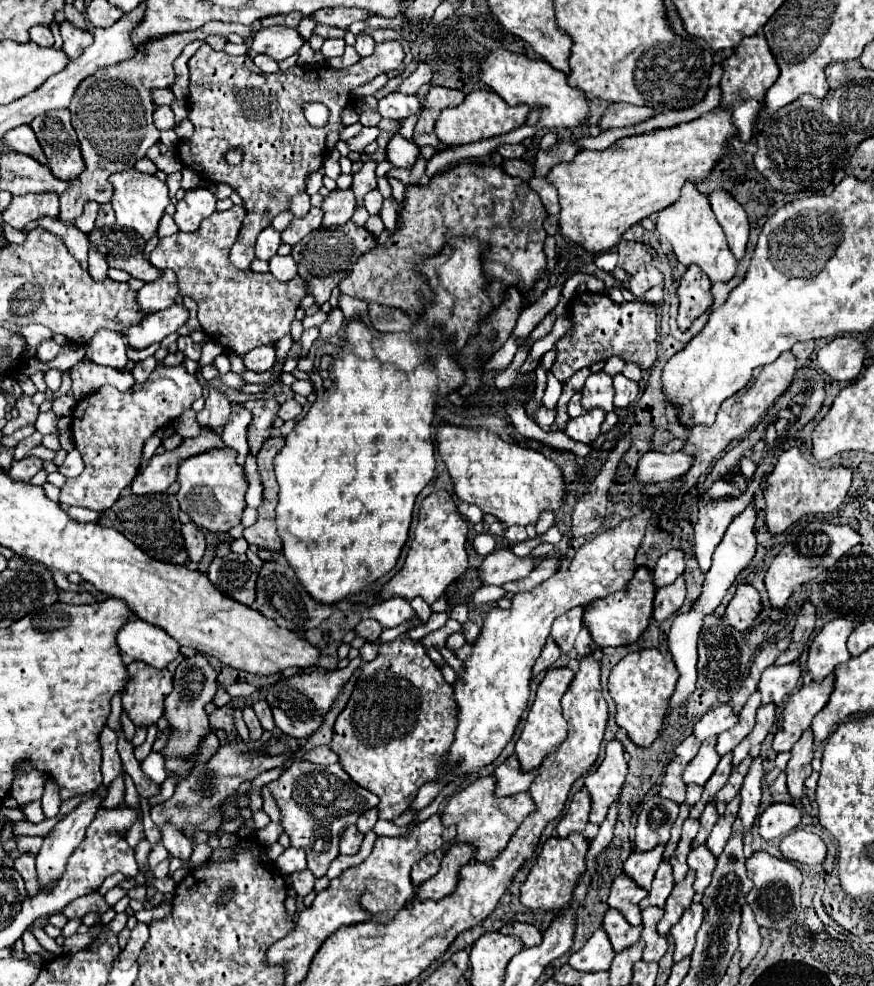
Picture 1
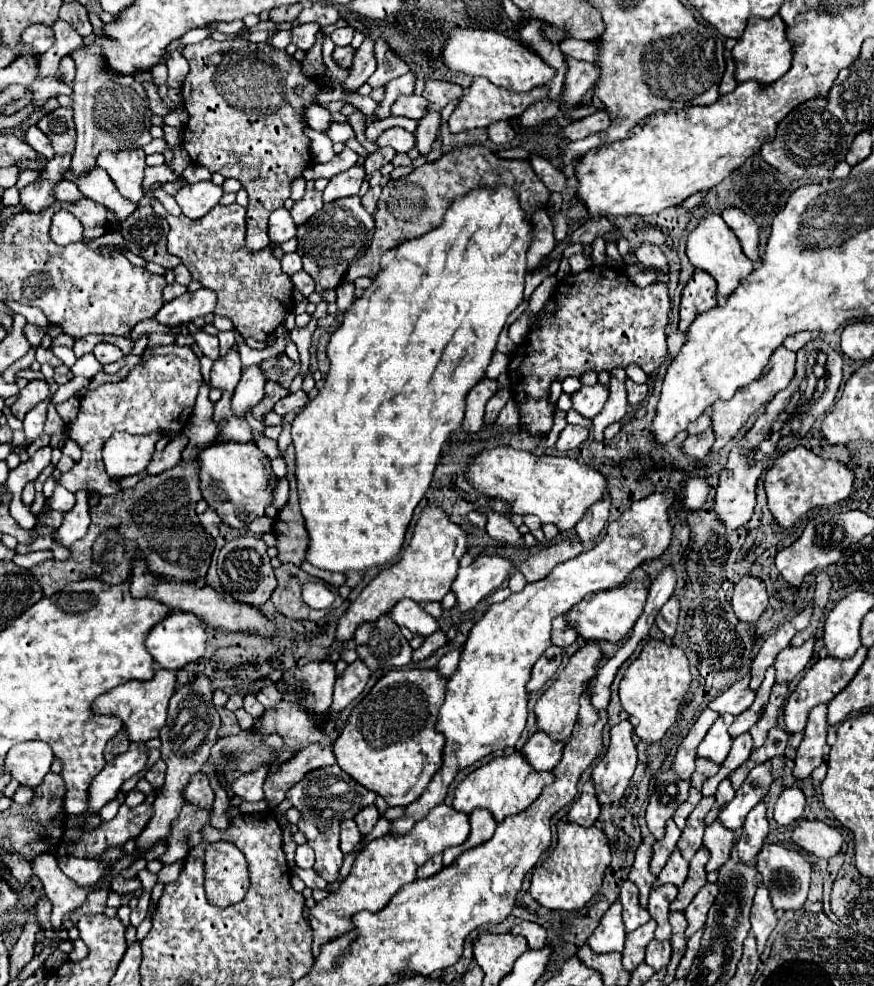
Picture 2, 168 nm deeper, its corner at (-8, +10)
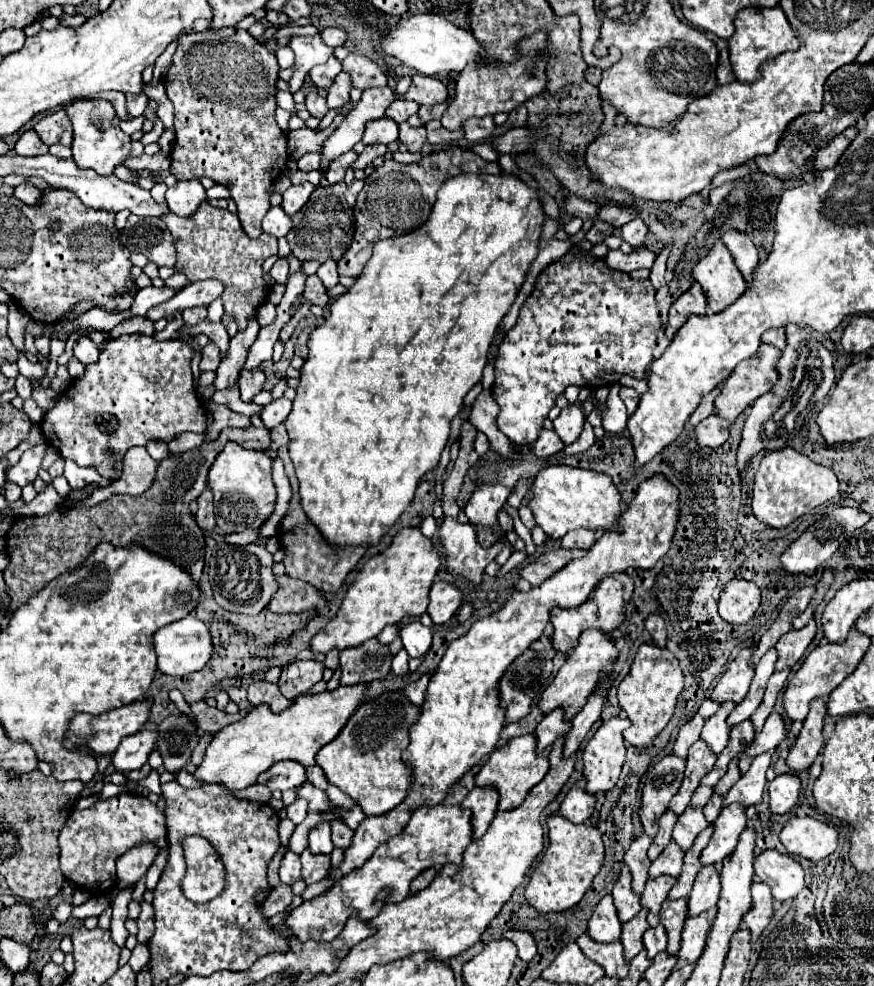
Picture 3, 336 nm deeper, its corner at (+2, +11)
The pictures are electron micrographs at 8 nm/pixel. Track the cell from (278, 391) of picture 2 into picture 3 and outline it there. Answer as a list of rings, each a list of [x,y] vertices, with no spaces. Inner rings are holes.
[[[241,370],[239,376],[239,390],[241,390],[241,400],[243,402],[251,402],[255,394],[259,394],[263,390],[263,382],[265,382],[265,374],[261,370]]]

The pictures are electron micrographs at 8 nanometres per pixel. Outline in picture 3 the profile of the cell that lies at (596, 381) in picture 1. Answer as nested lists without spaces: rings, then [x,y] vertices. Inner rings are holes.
[[[575,402],[575,404],[565,406],[563,408],[563,414],[559,414],[559,418],[553,422],[555,432],[559,434],[559,438],[565,444],[571,444],[571,442],[577,440],[583,424],[585,424],[585,412],[583,412],[581,402]]]

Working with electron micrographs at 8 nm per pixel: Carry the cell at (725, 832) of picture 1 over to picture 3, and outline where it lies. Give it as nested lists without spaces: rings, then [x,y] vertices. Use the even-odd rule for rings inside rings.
[[[761,754],[751,762],[751,768],[733,784],[729,794],[723,800],[723,806],[741,802],[745,808],[761,802],[765,790],[765,772],[771,764],[771,754]]]

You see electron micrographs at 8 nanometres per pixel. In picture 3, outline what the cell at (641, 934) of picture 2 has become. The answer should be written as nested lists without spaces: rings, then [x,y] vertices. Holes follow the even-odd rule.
[[[643,908],[633,920],[623,924],[623,934],[621,934],[621,944],[623,944],[623,958],[629,962],[637,952],[643,950],[641,936],[647,930],[647,910]]]

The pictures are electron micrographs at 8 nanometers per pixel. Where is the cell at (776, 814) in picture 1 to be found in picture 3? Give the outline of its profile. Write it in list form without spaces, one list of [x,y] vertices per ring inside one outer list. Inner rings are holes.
[[[781,774],[775,776],[773,782],[769,782],[769,798],[771,798],[771,812],[773,814],[785,814],[789,812],[799,798],[801,782],[795,774]]]

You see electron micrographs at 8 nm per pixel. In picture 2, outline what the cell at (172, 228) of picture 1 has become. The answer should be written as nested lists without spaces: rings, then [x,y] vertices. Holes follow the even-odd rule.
[[[157,189],[157,191],[155,191],[155,197],[165,205],[165,209],[167,209],[171,215],[181,215],[181,207],[177,207],[177,201],[175,201],[173,195]]]

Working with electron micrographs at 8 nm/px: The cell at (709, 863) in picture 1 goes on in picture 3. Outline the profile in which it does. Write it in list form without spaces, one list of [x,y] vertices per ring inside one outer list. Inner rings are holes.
[[[735,802],[725,806],[717,816],[717,820],[711,824],[713,836],[701,854],[701,864],[707,866],[727,858],[735,850],[739,834],[743,832],[745,824],[747,824],[747,818],[745,818],[745,808],[741,804]]]

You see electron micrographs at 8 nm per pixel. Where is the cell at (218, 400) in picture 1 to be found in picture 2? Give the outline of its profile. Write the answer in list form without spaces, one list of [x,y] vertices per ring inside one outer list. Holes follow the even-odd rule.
[[[229,349],[225,357],[219,357],[211,371],[211,387],[233,391],[241,379],[241,361],[239,351]]]

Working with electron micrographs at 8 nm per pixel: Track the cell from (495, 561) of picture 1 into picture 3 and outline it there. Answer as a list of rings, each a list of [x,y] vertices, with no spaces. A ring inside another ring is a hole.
[[[439,580],[433,582],[431,586],[431,594],[429,594],[429,616],[433,618],[435,624],[445,624],[447,620],[451,620],[451,616],[455,616],[463,604],[463,590],[453,586],[451,582]]]

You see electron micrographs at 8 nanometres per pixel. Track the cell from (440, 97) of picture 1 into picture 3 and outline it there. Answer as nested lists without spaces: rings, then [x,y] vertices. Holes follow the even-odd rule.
[[[417,74],[413,76],[413,82],[405,94],[407,100],[413,100],[417,104],[441,104],[447,98],[447,86],[433,76]]]

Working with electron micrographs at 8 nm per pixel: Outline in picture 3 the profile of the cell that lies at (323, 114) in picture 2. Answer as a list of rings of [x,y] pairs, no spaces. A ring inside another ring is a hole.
[[[277,90],[277,106],[283,108],[283,110],[287,110],[287,112],[291,112],[291,114],[295,114],[297,108],[295,108],[295,104],[291,104],[291,96],[293,96],[291,92]]]

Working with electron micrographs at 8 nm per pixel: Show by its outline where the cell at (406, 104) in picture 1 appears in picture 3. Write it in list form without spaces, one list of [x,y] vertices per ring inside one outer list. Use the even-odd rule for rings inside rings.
[[[397,98],[397,100],[389,106],[389,110],[387,110],[387,118],[395,120],[397,124],[401,124],[401,122],[405,122],[411,114],[417,114],[417,110],[419,110],[419,104],[417,104],[417,102],[409,102],[409,100],[405,100],[405,98]]]

